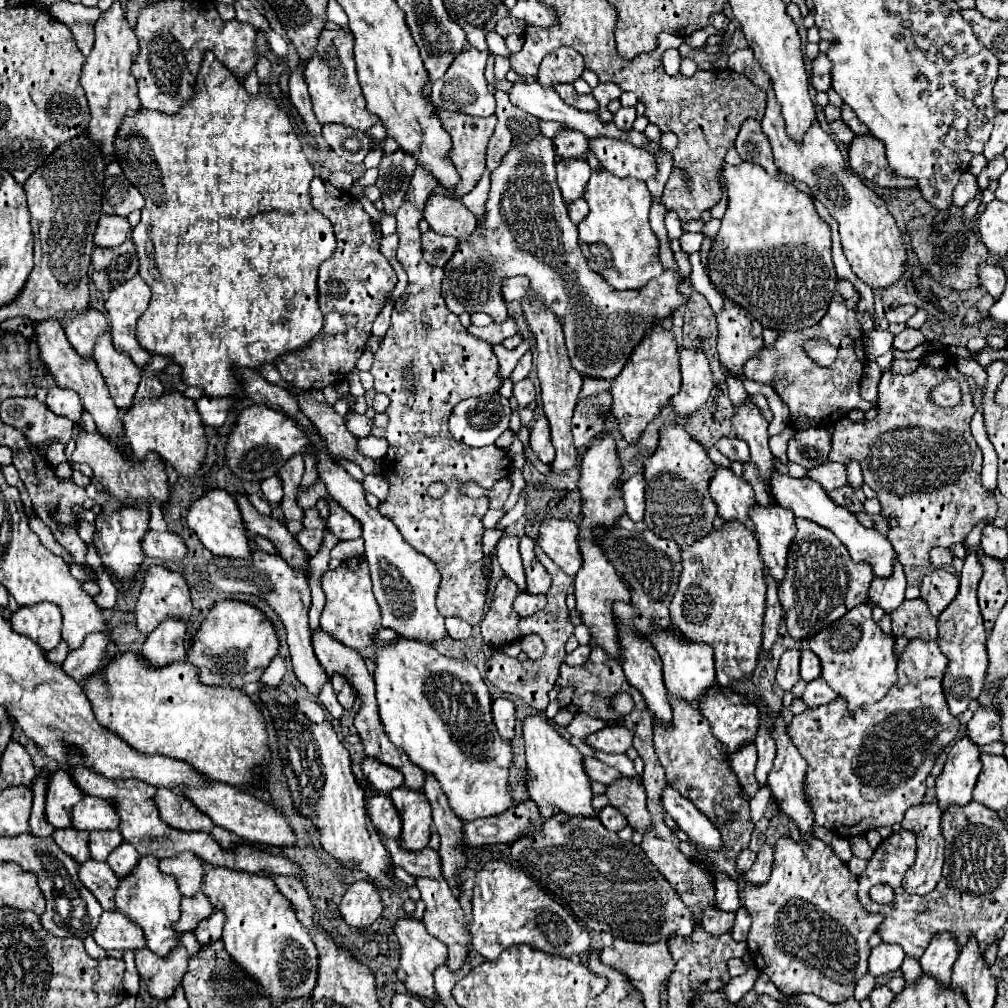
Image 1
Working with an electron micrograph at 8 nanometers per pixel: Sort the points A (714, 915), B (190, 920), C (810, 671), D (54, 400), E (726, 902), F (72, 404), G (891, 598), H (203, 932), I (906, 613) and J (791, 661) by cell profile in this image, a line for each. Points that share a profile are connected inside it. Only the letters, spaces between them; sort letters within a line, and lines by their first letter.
A
B
C
D F
E
G
H
I
J

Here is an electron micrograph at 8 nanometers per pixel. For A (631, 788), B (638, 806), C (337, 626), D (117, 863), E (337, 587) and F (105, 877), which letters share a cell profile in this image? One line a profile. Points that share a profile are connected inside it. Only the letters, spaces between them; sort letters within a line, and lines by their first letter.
A B
C E
D
F

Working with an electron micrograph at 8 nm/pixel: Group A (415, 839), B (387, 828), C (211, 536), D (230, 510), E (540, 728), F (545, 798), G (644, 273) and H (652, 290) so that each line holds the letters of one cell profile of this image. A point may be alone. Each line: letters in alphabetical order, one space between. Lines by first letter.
A
B
C D
E F
G
H

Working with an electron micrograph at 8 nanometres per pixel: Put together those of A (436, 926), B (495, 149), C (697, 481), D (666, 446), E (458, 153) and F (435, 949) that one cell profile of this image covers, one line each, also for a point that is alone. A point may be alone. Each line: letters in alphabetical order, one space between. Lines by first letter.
A
B
C D
E
F

